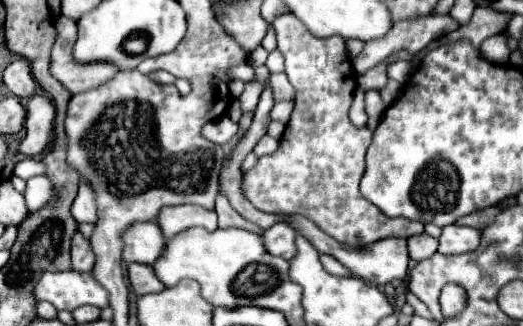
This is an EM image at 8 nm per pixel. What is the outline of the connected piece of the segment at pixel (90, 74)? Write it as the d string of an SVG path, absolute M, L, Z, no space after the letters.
M67 17L53 19L57 29L57 41L53 45L51 55L51 75L65 85L71 95L89 91L109 79L115 77L117 67L107 63L93 63L81 65L73 57L73 45L77 41L77 23L69 21Z

